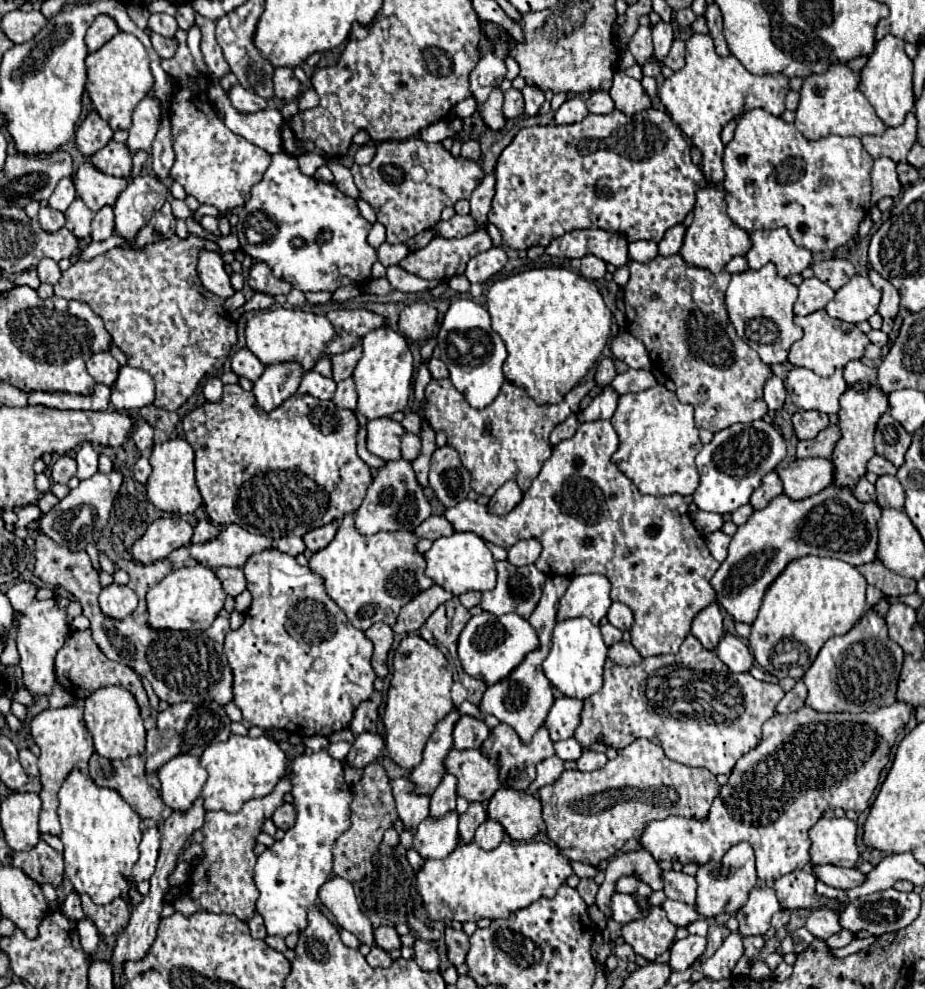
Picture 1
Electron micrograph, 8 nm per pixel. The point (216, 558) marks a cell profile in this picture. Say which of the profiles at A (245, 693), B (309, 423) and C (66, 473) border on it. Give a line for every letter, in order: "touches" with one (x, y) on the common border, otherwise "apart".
A: touches (256, 553)
B: touches (248, 531)
C: apart

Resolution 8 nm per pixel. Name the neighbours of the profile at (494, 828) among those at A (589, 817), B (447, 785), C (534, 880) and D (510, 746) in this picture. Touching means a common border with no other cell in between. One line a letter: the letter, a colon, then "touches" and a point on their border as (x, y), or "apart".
A: apart
B: apart
C: touches (485, 849)
D: apart

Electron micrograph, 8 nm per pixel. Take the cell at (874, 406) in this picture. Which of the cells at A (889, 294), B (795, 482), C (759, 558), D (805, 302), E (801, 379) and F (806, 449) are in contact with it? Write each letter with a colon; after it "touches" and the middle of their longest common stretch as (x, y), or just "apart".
A: apart
B: touches (833, 470)
C: touches (842, 487)
D: apart
E: touches (839, 400)
F: touches (839, 436)

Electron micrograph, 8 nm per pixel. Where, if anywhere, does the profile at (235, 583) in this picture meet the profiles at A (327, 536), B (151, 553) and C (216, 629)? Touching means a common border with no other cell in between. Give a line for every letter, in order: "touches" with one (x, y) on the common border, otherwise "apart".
A: apart
B: apart
C: apart

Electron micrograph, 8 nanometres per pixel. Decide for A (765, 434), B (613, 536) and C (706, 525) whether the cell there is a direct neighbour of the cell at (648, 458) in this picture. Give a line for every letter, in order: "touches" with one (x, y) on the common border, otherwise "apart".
A: touches (697, 469)
B: touches (629, 477)
C: apart

